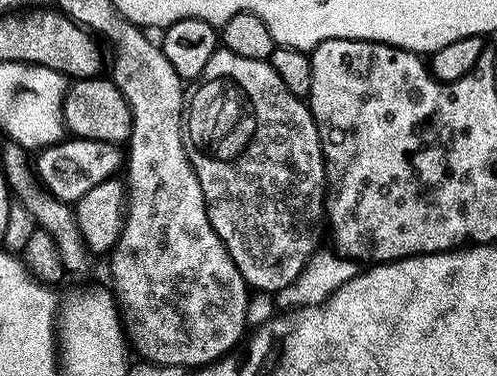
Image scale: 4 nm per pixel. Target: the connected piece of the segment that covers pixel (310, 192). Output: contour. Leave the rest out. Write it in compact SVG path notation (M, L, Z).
M222 48L216 50L213 60L205 67L205 72L189 90L189 105L185 110L185 129L183 131L183 143L185 152L193 166L193 172L201 184L201 192L207 201L209 220L217 232L217 236L223 242L241 276L246 280L252 291L260 290L263 294L271 296L279 295L289 284L293 284L303 275L303 270L308 262L315 257L319 246L319 234L315 229L324 225L327 212L327 164L323 157L323 142L319 139L319 126L315 123L315 117L311 114L311 107L304 99L291 94L291 89L277 76L277 72L271 67L270 62L261 60L245 60L245 56L237 56L233 52Z

